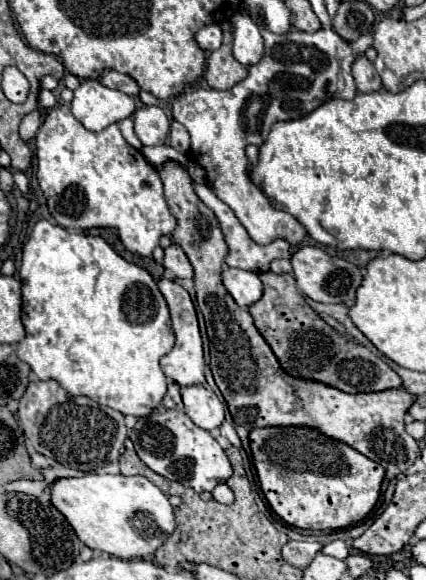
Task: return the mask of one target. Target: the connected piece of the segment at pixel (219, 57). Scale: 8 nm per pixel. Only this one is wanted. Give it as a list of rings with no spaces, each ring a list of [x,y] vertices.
[[[229,20],[219,24],[223,30],[223,44],[219,50],[211,52],[211,56],[207,58],[205,80],[215,90],[229,90],[229,88],[233,88],[233,84],[241,82],[247,76],[247,68],[243,64],[239,64],[231,54],[233,34],[229,30],[229,24],[231,24]]]

